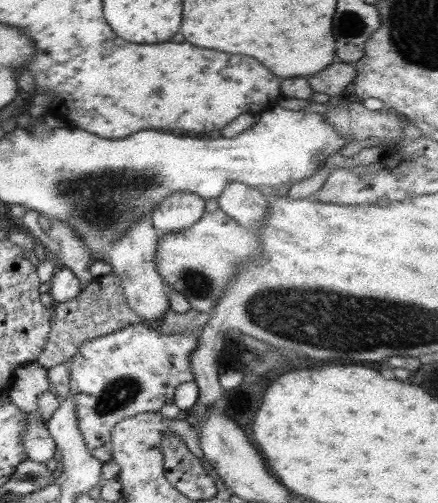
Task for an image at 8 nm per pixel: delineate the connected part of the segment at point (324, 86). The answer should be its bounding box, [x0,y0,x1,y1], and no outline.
[310,62,356,96]

